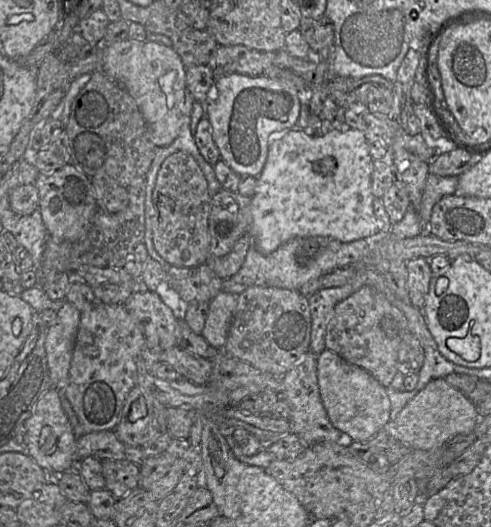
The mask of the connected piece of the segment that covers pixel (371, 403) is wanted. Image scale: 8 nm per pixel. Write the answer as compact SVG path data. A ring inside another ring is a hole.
M326 348L317 358L317 378L320 397L329 420L336 429L349 435L353 441L371 438L390 421L391 404L386 387L360 366L350 364L337 353Z

